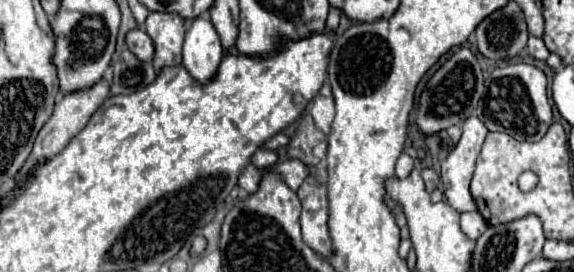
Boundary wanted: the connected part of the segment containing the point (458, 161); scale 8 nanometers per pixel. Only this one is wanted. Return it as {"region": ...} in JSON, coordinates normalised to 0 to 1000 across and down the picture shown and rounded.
{"region":[[[819,426],[805,456],[805,478],[808,485],[801,522],[780,559],[767,625],[770,625],[770,676],[780,750],[798,779],[819,779],[829,772],[829,743],[815,684],[850,478],[829,426]]]}

